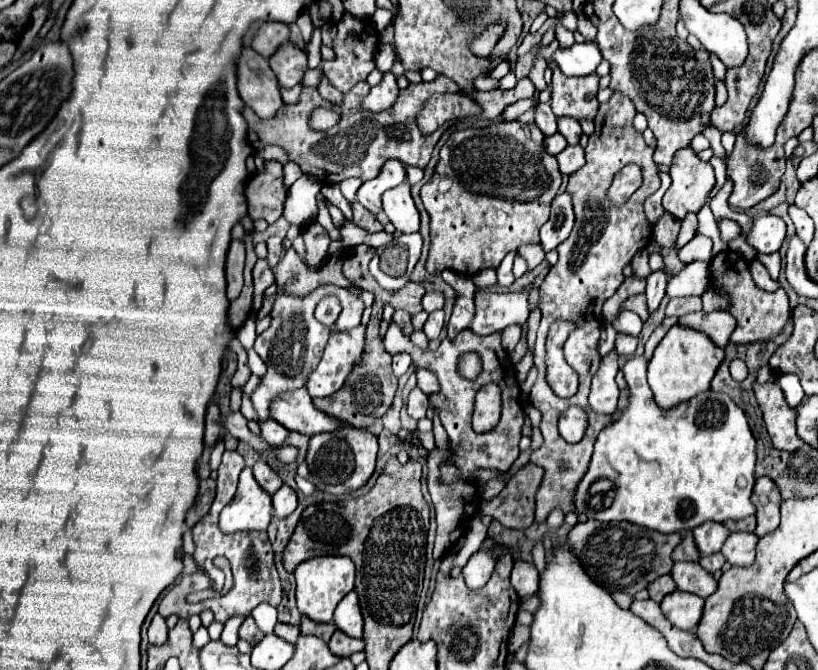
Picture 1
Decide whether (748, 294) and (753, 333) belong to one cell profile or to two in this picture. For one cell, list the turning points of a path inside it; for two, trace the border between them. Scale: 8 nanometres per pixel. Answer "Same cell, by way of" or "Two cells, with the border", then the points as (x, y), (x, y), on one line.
Same cell, by way of (760, 309)

